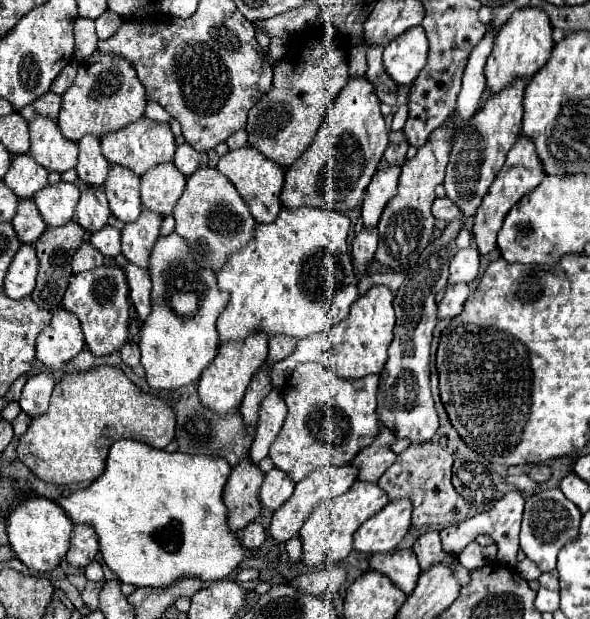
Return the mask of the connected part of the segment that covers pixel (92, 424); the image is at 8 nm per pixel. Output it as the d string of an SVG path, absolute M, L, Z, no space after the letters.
M94 367L94 371L66 373L62 377L62 381L52 391L48 411L34 417L28 431L20 437L18 457L42 481L56 485L82 483L82 481L94 481L104 473L106 457L112 443L120 439L134 439L152 445L156 449L164 449L174 439L174 431L176 431L176 415L168 401L150 393L142 393L142 389L138 389L138 385L134 385L124 375L122 369Z

